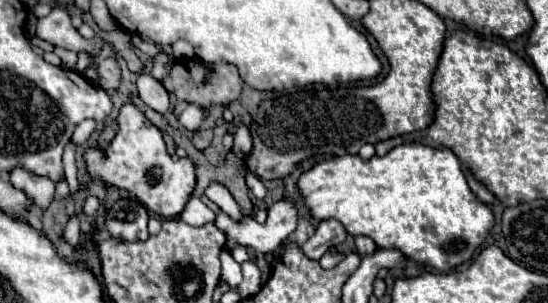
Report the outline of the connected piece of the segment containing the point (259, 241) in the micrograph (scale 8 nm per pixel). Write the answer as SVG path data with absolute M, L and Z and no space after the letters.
M277 201L267 215L265 223L257 223L251 215L243 215L241 221L231 219L227 213L215 217L215 225L225 233L225 249L231 251L235 245L251 247L257 253L273 253L295 229L297 213L289 201Z

